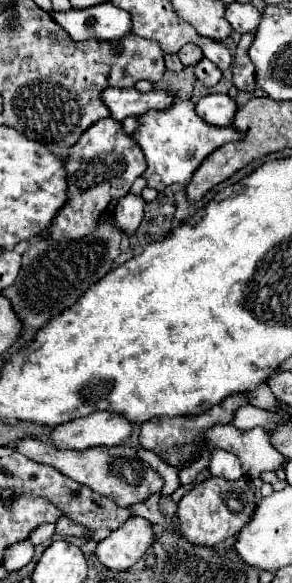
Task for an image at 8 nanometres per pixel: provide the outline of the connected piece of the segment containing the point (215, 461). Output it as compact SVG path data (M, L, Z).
M214 450L210 466L208 466L210 474L216 478L224 478L228 482L236 482L242 478L242 464L240 460L226 450Z

